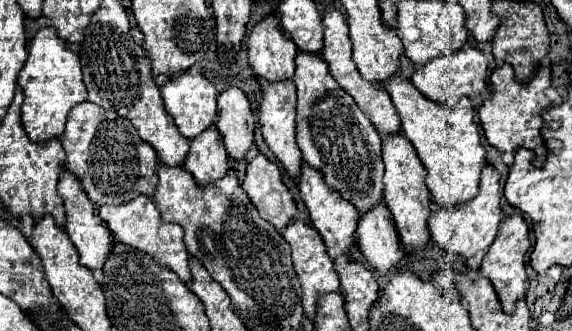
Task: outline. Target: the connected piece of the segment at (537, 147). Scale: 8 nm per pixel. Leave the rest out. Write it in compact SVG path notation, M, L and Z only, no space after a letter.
M506 62L492 72L490 76L490 82L494 86L492 96L486 96L478 110L488 144L492 144L494 148L502 152L514 152L516 148L528 148L536 154L540 162L546 160L546 146L540 136L540 128L544 124L542 110L550 106L550 98L546 96L546 88L550 86L550 80L552 80L552 72L546 66L540 66L532 74L530 82L518 82L514 78L512 66Z

